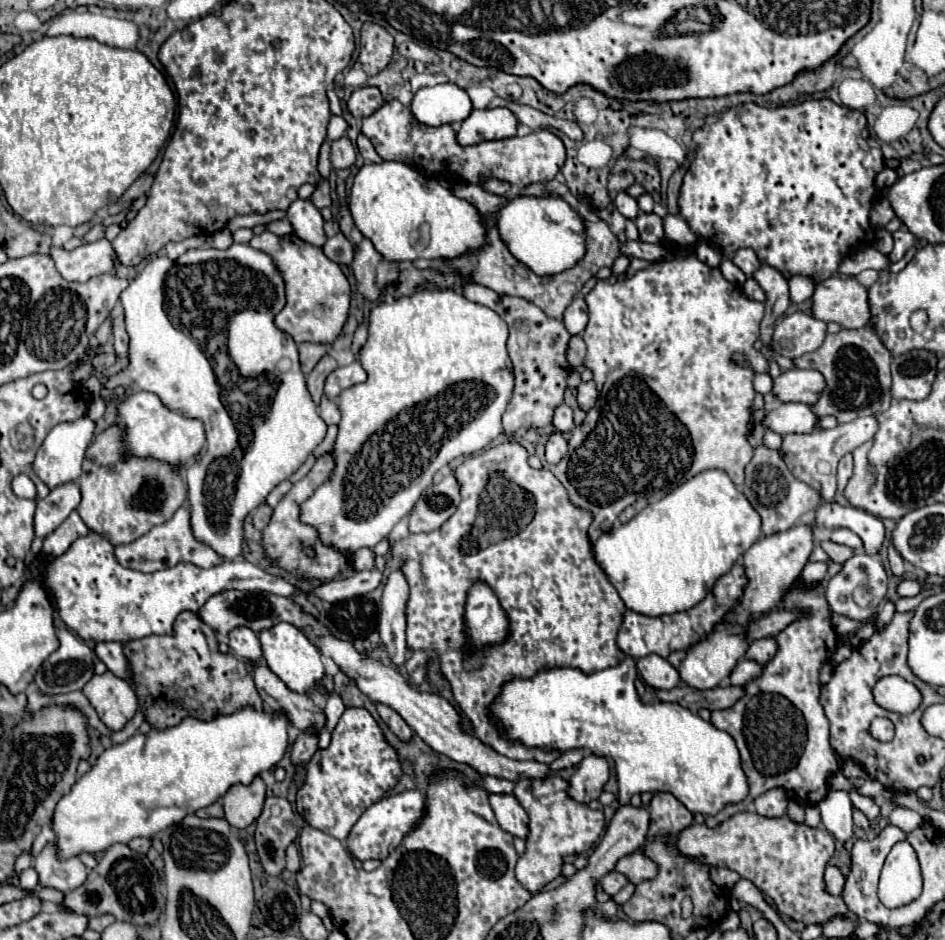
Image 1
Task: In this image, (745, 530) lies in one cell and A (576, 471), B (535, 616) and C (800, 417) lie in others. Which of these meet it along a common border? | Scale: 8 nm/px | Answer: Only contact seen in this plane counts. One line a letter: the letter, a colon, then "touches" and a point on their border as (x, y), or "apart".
A: touches (694, 476)
B: touches (608, 578)
C: apart

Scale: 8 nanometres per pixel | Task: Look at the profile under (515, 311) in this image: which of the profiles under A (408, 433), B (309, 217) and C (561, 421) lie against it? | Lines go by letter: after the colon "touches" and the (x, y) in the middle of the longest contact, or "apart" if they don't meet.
A: touches (506, 349)
B: apart
C: touches (554, 411)

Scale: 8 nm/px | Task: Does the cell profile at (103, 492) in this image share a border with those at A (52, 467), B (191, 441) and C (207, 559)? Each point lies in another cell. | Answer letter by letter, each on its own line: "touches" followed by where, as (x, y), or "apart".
A: touches (82, 460)
B: touches (143, 456)
C: touches (151, 528)

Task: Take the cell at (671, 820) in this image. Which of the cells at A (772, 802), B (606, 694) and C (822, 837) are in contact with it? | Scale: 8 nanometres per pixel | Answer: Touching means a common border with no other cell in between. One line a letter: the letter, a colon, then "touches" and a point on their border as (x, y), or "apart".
A: apart
B: touches (676, 798)
C: touches (682, 829)

